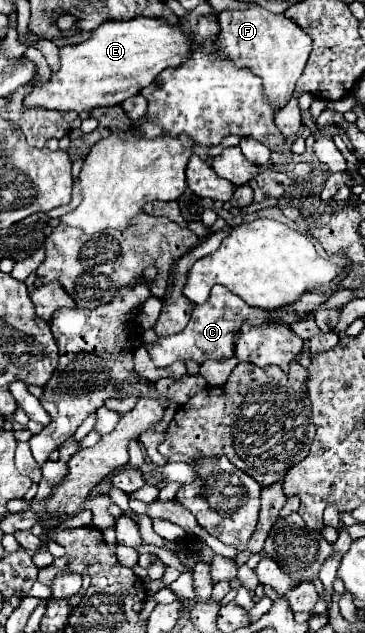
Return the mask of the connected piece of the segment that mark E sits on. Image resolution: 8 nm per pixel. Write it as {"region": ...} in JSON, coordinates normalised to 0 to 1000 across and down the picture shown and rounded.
{"region":[[[373,27],[356,33],[290,33],[258,46],[241,65],[164,77],[164,109],[137,118],[132,131],[93,137],[66,156],[66,166],[208,179],[285,166],[323,166],[378,150],[449,109],[493,106],[521,84],[521,52],[504,52],[493,43],[477,43],[449,30]]]}

